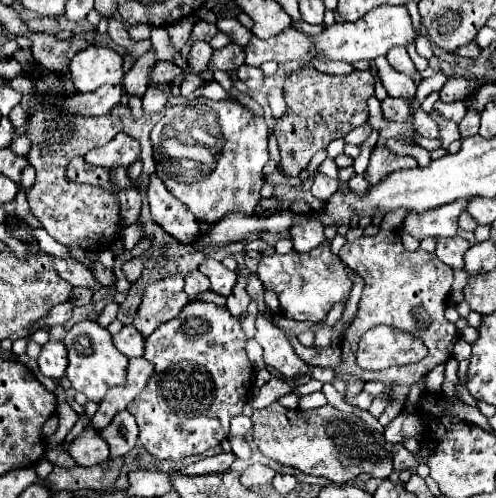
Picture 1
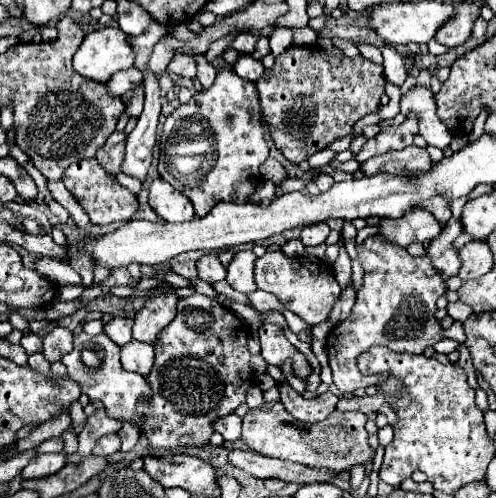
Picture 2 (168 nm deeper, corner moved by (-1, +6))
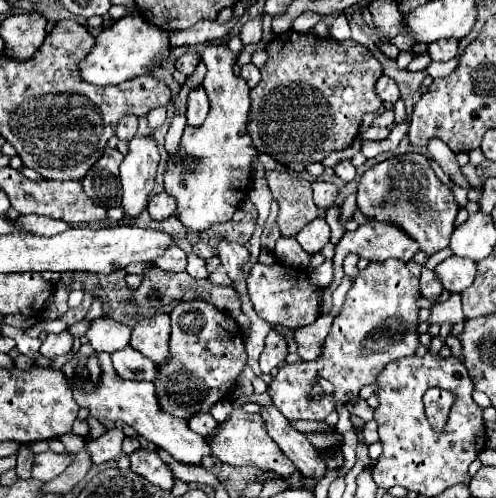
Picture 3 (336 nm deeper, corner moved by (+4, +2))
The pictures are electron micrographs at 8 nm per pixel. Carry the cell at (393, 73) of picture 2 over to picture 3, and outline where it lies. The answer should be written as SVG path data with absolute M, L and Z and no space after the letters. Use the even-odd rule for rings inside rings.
M384 74L384 76L380 76L380 80L376 82L376 94L380 96L382 102L396 104L396 100L398 100L398 86L394 84L392 78L388 78L388 76Z

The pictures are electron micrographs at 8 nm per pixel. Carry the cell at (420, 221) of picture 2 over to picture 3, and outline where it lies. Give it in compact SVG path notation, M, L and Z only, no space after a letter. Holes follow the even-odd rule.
M368 220L368 222L362 224L356 232L346 232L346 234L342 236L340 244L335 247L335 254L332 259L334 277L331 284L327 287L331 292L338 288L344 277L342 258L344 258L346 254L350 254L350 252L352 252L352 254L358 254L360 258L364 258L364 260L368 260L368 262L384 262L384 260L388 260L388 258L398 258L398 260L402 260L402 262L408 262L408 260L412 260L412 256L418 252L418 244L416 244L410 236L406 236L400 228L396 228L396 226L392 226L392 224L386 224L386 222L376 222L376 220Z

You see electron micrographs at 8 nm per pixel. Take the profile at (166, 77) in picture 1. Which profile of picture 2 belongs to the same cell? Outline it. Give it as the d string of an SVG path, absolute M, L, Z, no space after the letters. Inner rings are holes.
M177 54L173 56L173 60L167 66L167 72L173 72L181 78L195 78L197 70L195 70L195 60L187 54Z

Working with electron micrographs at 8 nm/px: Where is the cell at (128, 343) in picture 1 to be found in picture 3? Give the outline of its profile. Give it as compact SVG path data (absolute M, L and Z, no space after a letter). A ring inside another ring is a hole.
M100 316L90 322L86 338L96 352L116 352L128 346L130 328L108 316Z

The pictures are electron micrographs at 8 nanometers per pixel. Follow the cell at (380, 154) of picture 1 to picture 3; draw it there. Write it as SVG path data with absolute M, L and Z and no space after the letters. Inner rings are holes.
M418 152L394 156L366 170L358 184L358 208L370 220L390 222L408 232L428 256L448 246L460 210L452 190L438 180L430 160Z

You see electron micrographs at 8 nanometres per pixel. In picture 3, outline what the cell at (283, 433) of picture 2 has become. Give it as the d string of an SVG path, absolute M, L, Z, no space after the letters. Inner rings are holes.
M234 408L228 420L224 420L220 428L216 428L212 436L208 436L208 446L218 460L232 466L252 466L258 470L274 470L282 476L290 476L296 472L296 466L284 456L284 452L280 452L278 444L268 438L264 420L258 414L246 414L242 408Z

